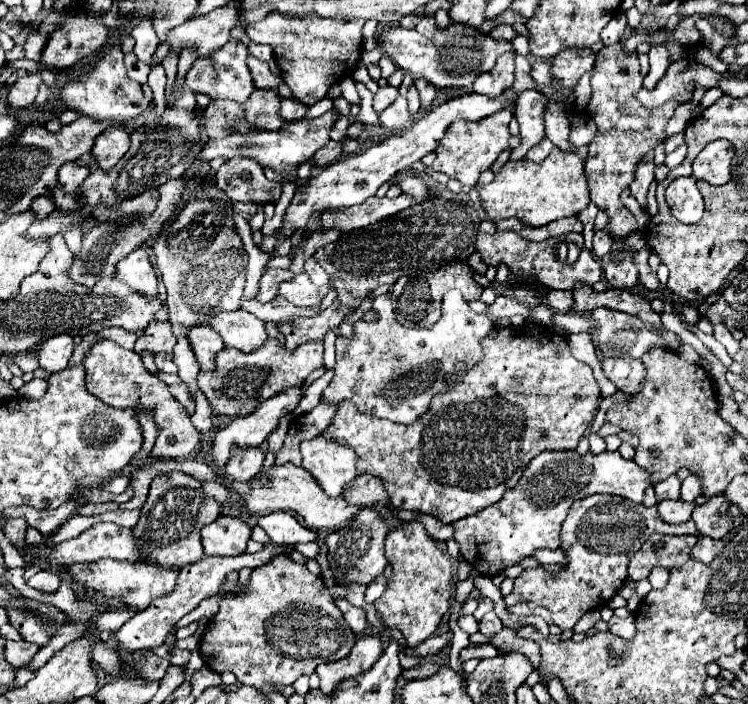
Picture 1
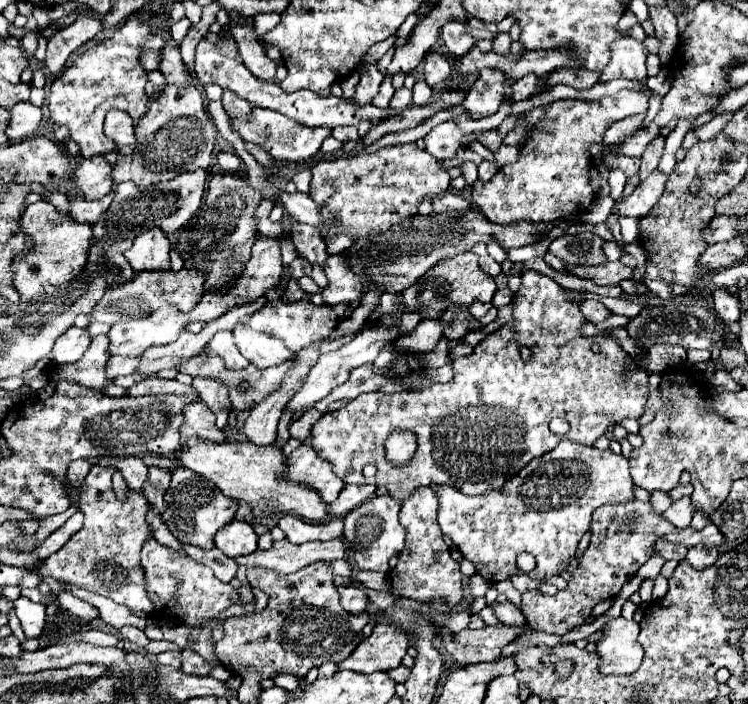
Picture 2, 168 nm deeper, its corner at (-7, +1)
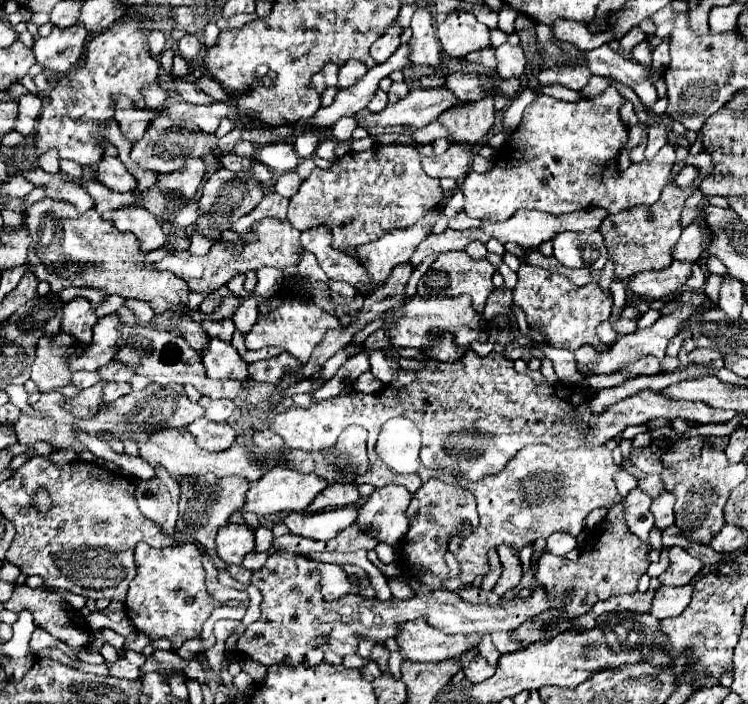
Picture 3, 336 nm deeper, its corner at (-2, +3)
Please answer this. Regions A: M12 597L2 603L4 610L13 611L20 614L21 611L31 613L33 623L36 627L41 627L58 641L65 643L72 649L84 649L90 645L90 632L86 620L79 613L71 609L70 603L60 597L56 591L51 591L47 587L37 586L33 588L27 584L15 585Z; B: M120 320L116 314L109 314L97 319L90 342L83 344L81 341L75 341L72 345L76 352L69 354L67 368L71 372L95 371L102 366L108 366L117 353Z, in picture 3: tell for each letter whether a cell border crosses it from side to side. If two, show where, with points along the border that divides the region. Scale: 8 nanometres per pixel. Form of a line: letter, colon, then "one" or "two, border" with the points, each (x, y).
A: one
B: one

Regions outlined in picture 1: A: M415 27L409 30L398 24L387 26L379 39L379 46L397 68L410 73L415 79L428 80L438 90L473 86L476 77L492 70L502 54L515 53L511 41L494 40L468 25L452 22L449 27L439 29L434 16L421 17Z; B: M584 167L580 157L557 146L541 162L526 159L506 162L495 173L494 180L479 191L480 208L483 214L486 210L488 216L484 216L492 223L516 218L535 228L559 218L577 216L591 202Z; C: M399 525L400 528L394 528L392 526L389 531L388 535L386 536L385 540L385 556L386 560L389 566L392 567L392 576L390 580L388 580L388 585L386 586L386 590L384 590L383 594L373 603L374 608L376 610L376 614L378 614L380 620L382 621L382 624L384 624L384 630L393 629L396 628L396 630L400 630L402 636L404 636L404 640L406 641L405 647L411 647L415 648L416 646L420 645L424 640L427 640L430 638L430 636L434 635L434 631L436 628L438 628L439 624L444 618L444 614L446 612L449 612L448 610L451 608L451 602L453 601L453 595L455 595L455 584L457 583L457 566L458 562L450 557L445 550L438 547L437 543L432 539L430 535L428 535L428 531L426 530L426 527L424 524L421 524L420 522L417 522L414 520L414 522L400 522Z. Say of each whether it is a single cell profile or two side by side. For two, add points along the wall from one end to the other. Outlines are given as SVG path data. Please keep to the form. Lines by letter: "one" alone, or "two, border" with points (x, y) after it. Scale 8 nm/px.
A: two, border (415, 28), (419, 33), (428, 37), (431, 37), (439, 30)
B: one
C: one

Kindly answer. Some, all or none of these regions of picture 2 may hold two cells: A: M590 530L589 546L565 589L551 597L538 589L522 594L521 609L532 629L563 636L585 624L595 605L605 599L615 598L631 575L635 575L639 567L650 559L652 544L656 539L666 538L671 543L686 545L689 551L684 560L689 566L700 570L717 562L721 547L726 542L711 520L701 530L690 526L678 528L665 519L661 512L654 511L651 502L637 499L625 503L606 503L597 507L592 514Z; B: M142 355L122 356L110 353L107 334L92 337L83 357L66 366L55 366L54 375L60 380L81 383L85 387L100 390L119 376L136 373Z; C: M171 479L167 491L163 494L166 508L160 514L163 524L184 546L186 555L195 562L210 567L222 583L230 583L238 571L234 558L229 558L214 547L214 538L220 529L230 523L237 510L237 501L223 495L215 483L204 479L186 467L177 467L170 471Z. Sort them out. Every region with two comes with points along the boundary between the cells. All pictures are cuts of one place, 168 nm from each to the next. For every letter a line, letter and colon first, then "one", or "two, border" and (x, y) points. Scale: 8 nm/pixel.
A: two, border (720, 547), (718, 545), (706, 546), (700, 543), (694, 544), (689, 548)
B: two, border (112, 355), (105, 367), (105, 374), (111, 380)
C: two, border (183, 545), (190, 544), (203, 549), (213, 548)

